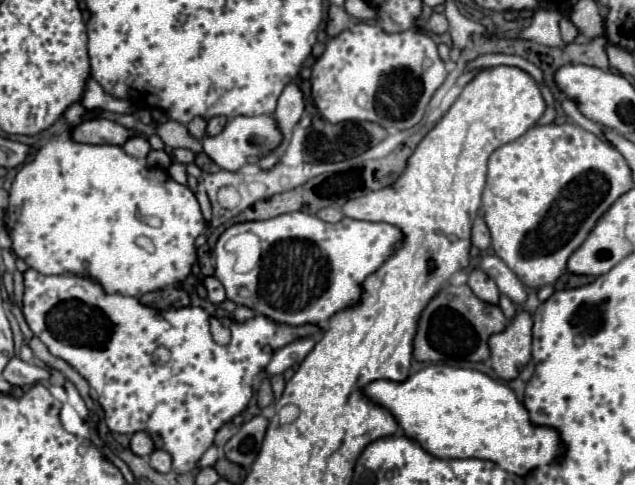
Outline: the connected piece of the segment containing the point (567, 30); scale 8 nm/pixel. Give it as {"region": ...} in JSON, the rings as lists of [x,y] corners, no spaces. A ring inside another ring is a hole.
{"region":[[[563,16],[563,20],[561,20],[561,38],[563,38],[563,42],[565,42],[565,44],[573,42],[577,34],[579,34],[579,32],[577,32],[577,28],[571,24],[569,16]]]}

